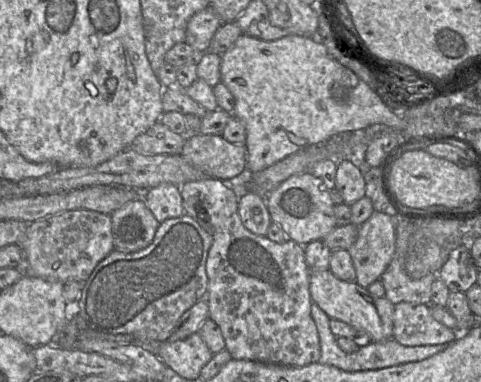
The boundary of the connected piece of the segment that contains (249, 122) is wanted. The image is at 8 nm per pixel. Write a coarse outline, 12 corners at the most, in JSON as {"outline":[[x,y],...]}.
{"outline":[[242,34],[221,82],[246,175],[406,121],[317,38]]}

